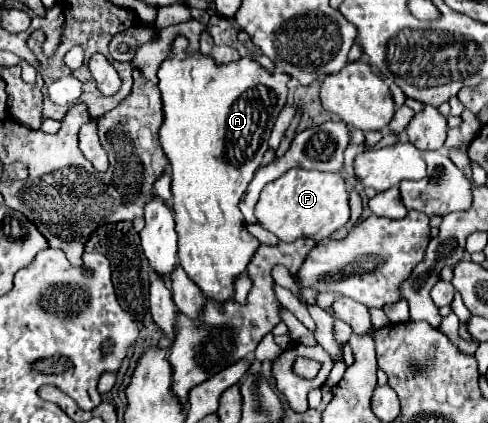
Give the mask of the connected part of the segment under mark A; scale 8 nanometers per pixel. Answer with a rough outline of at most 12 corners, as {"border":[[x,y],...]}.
{"border":[[174,41],[158,71],[180,267],[234,299],[238,201],[290,75]]}

